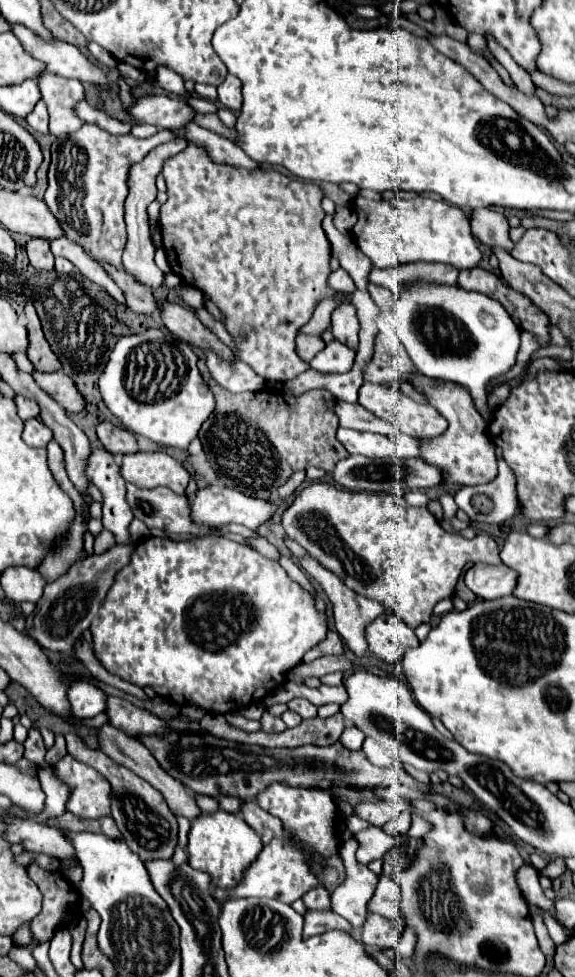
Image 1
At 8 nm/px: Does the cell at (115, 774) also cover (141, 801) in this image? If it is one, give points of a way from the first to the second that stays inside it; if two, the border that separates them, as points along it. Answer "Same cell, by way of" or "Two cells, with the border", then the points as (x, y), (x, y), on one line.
Same cell, by way of (124, 792)

